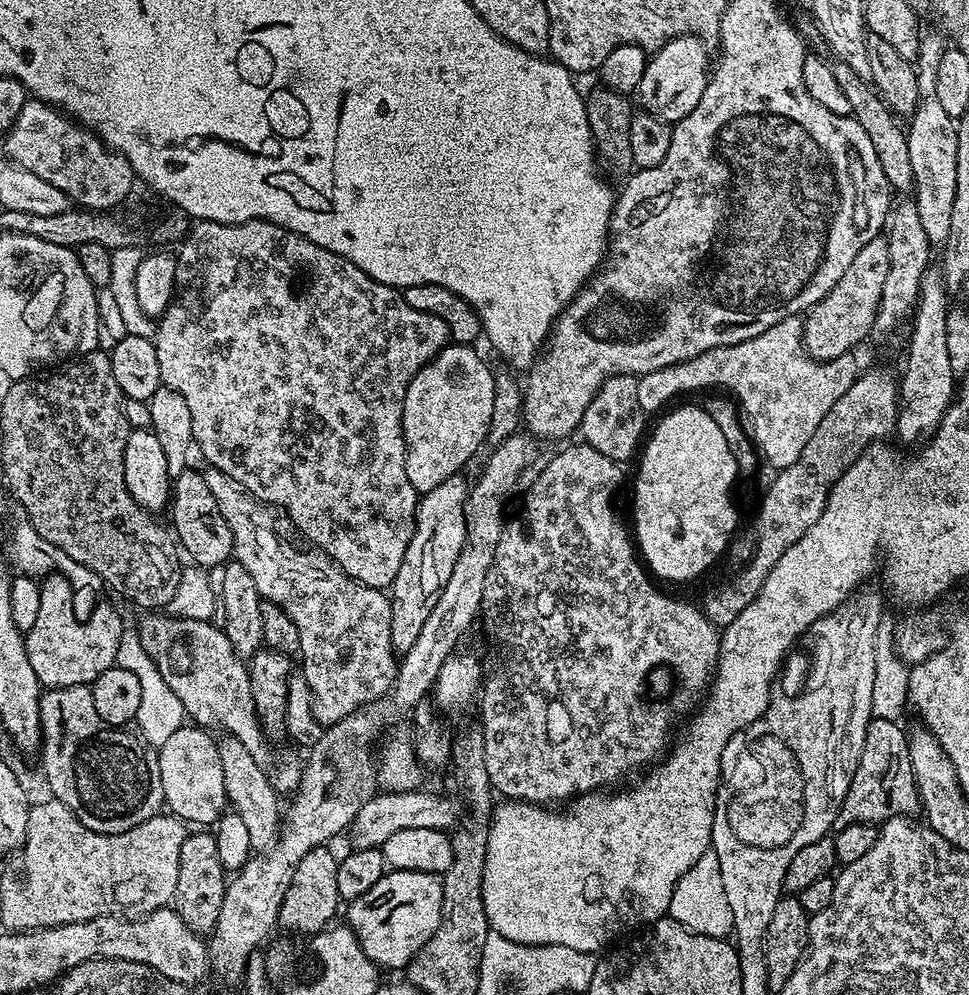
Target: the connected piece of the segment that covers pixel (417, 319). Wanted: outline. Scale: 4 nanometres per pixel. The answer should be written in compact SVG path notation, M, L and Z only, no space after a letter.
M198 220L189 227L188 234L184 237L179 248L180 252L177 251L175 253L177 289L174 297L168 304L168 308L165 309L156 324L154 343L156 353L158 354L160 383L169 387L170 390L176 390L178 394L182 394L183 398L185 398L187 409L191 413L193 438L198 452L200 448L201 454L208 459L207 463L211 467L222 470L222 474L226 474L234 482L241 484L261 504L269 505L281 513L283 513L282 511L288 512L293 526L312 543L309 545L313 549L325 552L350 578L354 578L371 588L379 588L381 590L391 589L394 582L394 574L398 574L398 566L402 566L402 558L406 555L406 546L410 546L410 538L416 529L416 505L418 503L418 494L414 490L414 486L410 486L410 478L406 478L406 442L404 441L404 431L402 430L404 399L406 398L406 390L410 386L414 374L418 374L420 368L425 368L443 348L448 347L450 337L446 322L442 322L442 318L438 318L437 316L431 316L425 312L414 310L414 306L406 306L403 295L397 289L386 286L374 278L370 278L370 274L358 270L358 266L354 266L354 262L350 262L346 258L342 258L338 254L334 254L330 250L326 250L322 246L310 242L304 236L299 236L293 232L286 232L283 228L279 228L277 224L272 224L268 220L251 220L250 222L242 222L241 224L219 224L218 222L210 222L209 220Z

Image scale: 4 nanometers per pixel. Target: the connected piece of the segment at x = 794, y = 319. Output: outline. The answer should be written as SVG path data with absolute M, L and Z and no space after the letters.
M793 314L787 316L786 319L778 322L774 326L770 326L762 334L758 334L754 338L749 340L743 340L737 344L731 344L730 346L718 346L714 350L706 350L704 354L698 354L698 358L690 358L686 362L678 362L674 366L666 366L662 370L654 370L650 374L639 377L636 385L638 386L638 406L642 406L642 410L645 414L652 414L652 412L659 413L660 407L663 404L671 405L679 392L700 392L705 390L723 390L727 395L731 396L736 401L737 405L742 409L742 419L744 422L744 429L748 431L748 435L751 436L753 444L756 445L759 455L764 456L773 464L773 469L779 470L790 466L794 462L798 462L798 458L802 454L802 450L806 446L806 442L810 442L810 438L814 438L814 430L818 430L818 422L822 422L822 418L826 418L826 414L830 410L830 406L834 406L834 402L838 402L838 398L842 398L842 394L846 394L846 390L850 390L850 386L856 381L858 375L858 367L856 368L855 355L849 354L846 356L839 356L833 360L815 360L813 356L810 356L806 349L804 349L804 322L799 315Z

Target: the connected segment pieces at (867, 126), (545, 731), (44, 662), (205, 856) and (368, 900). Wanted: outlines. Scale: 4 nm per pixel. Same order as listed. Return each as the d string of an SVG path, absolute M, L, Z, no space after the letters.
M836 62L832 64L832 69L834 70L834 78L838 78L843 103L845 105L848 103L847 111L870 137L870 143L874 146L874 154L878 154L878 162L882 166L882 174L888 179L889 189L896 194L899 192L911 193L914 169L910 167L910 146L901 121L857 73L848 69L848 65Z
M583 442L562 449L553 460L551 457L545 463L539 478L523 493L524 505L520 508L520 517L507 521L494 550L494 562L488 571L486 590L480 603L482 624L484 620L484 632L488 635L488 664L486 660L482 687L478 693L478 724L484 729L486 774L493 789L509 800L556 806L559 800L568 802L578 796L587 796L589 792L611 789L616 786L611 784L618 783L627 772L655 765L669 747L668 735L672 732L672 723L679 716L687 717L701 703L716 671L716 659L720 657L720 632L717 625L710 623L697 605L695 608L684 600L675 600L652 585L653 577L638 559L629 529L627 532L623 522L616 517L612 499L620 488L620 468L617 461L606 458L606 454L598 454L598 450Z
M55 574L43 577L40 585L42 603L38 609L38 618L24 638L26 654L38 682L45 689L76 687L79 684L91 686L98 677L116 663L118 642L126 624L120 612L112 604L100 604L85 620L76 620L72 609L74 589L65 576Z
M208 830L189 831L188 837L182 842L182 854L178 854L178 886L172 895L172 904L178 918L190 926L190 930L201 934L211 933L218 922L218 910L222 906L222 898L226 887L226 873L222 862L218 858L218 842L215 835Z
M388 870L385 871L384 876L378 882L374 882L374 886L370 886L370 890L366 890L366 894L362 894L362 898L351 901L347 905L348 920L346 920L347 927L351 928L352 933L358 938L358 942L362 946L362 950L366 950L366 956L373 960L381 969L400 968L400 970L407 969L408 963L413 960L418 954L418 950L422 946L426 946L426 942L430 942L430 938L434 938L434 930L438 930L440 919L444 913L444 899L442 898L443 879L440 876L435 876L429 872L415 872L414 870Z

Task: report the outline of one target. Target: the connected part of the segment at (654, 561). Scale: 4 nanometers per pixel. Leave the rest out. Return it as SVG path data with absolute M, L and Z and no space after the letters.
M702 406L675 408L669 416L659 417L639 457L634 540L653 577L692 580L727 550L736 532L732 483L737 483L738 473L718 422Z

